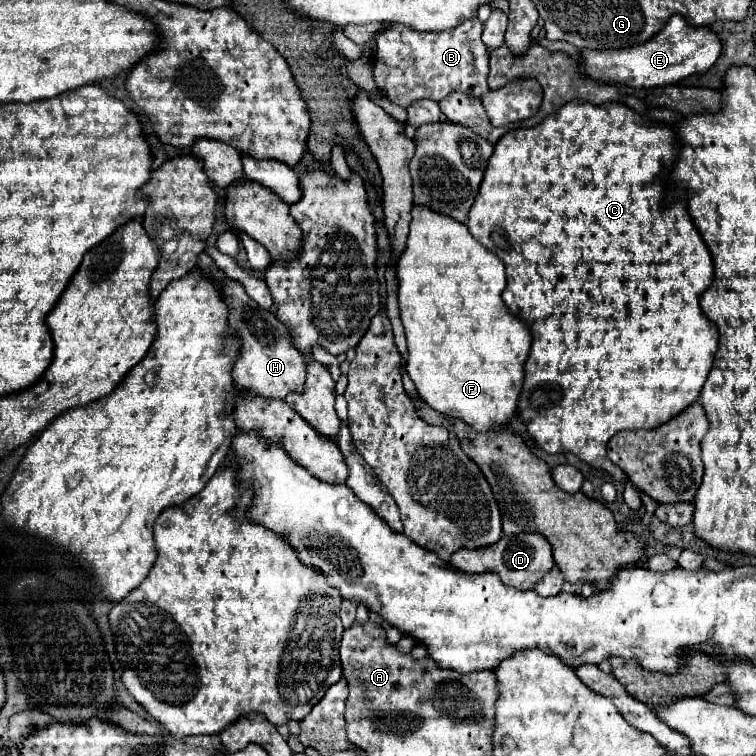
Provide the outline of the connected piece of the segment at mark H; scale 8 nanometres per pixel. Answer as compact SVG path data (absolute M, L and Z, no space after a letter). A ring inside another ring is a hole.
M200 254L198 268L202 268L204 274L212 276L222 286L226 294L226 302L230 306L232 332L242 342L242 348L232 372L238 390L244 396L262 396L268 400L284 400L288 392L304 392L306 358L294 348L290 330L274 314L260 308L252 298L248 298L244 286L236 280L230 280L222 270L218 270L214 260L208 254Z

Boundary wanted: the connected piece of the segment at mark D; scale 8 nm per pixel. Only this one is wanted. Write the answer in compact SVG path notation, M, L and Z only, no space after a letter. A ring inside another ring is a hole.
M518 534L518 536L502 536L492 546L478 548L478 550L460 550L454 552L450 558L450 564L462 572L470 574L482 574L482 572L494 572L500 576L500 580L506 586L518 588L518 590L528 590L536 580L542 580L548 570L554 568L554 556L548 540L540 534Z

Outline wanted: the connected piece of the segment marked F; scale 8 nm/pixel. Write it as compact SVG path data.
M412 208L412 222L410 222L410 234L408 234L408 244L404 254L398 260L398 304L400 304L400 320L404 324L404 332L406 332L406 340L408 340L408 366L406 372L410 374L412 382L416 384L416 392L418 396L436 412L446 414L450 418L458 418L462 422L466 422L468 426L472 426L476 432L488 432L488 430L496 430L496 428L504 428L510 424L512 416L516 414L518 408L518 396L524 384L524 362L528 358L530 352L530 344L532 344L532 334L528 324L524 324L522 320L518 320L516 316L512 316L512 312L508 312L504 300L502 300L502 290L506 288L506 274L504 274L504 264L498 256L494 256L492 252L488 252L470 232L464 224L448 218L448 216L440 216L436 212L432 212L430 208Z

